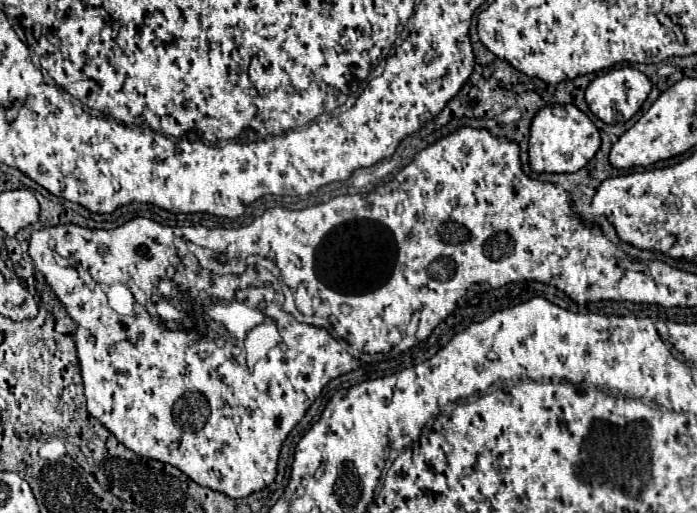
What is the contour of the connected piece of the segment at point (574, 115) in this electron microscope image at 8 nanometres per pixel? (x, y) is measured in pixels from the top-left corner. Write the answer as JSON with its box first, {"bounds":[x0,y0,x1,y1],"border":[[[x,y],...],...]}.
{"bounds":[529,105,599,173],"border":[[[575,105],[543,107],[529,127],[529,167],[535,173],[575,173],[589,163],[599,145],[597,127]]]}

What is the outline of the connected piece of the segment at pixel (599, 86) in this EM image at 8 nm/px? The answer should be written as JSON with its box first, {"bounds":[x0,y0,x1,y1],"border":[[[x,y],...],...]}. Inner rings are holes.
{"bounds":[585,67,651,123],"border":[[[619,67],[619,69],[611,69],[603,75],[597,75],[585,89],[585,101],[591,109],[591,113],[595,117],[599,117],[603,123],[625,123],[641,109],[649,91],[651,91],[651,81],[639,69]]]}

